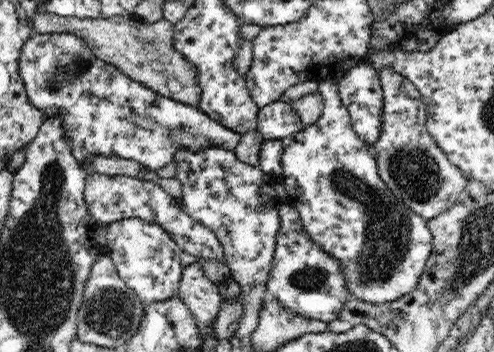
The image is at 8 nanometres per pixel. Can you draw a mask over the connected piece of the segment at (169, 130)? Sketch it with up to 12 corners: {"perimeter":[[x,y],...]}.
{"perimeter":[[34,33],[18,71],[86,170],[156,171],[243,136],[131,79],[74,34]]}

